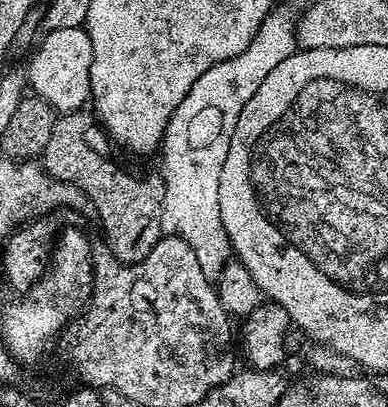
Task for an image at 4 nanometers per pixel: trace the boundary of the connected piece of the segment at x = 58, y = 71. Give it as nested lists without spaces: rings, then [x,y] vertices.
[[[84,26],[55,29],[44,37],[41,44],[36,44],[37,52],[27,66],[27,83],[32,94],[49,103],[57,113],[82,110],[91,99],[91,37]]]

